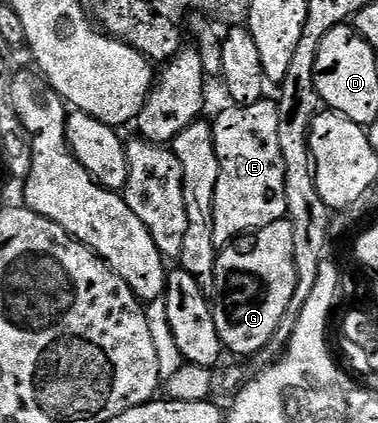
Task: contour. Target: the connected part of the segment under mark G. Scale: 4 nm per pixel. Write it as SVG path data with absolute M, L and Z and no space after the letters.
M286 218L243 235L219 251L217 279L226 283L226 293L222 296L222 309L219 307L214 317L227 353L254 356L277 334L290 303L296 300L298 270L295 254L296 234Z

